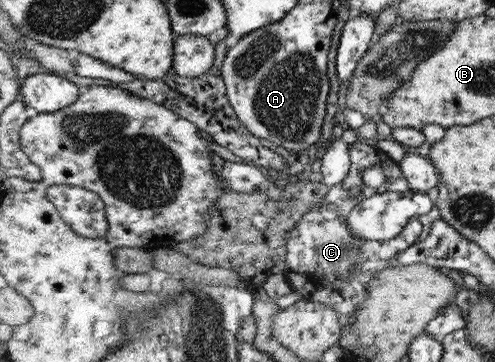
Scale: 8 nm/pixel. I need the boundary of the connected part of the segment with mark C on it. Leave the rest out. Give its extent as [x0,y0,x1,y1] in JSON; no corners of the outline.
[283,142,423,327]

